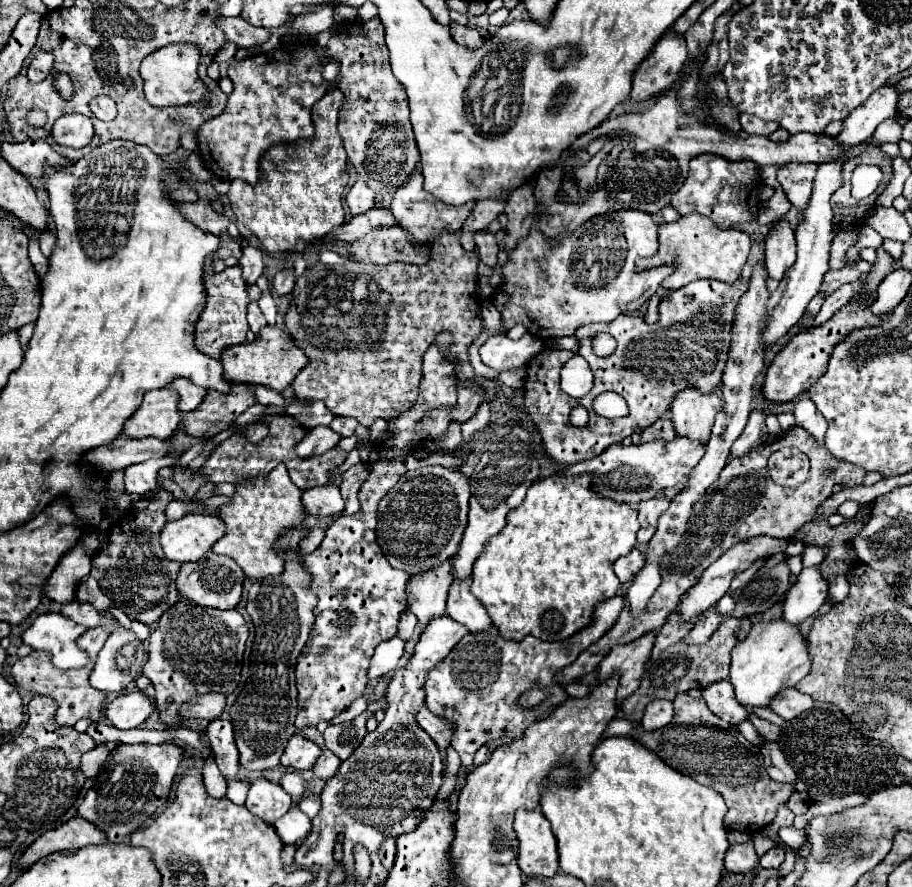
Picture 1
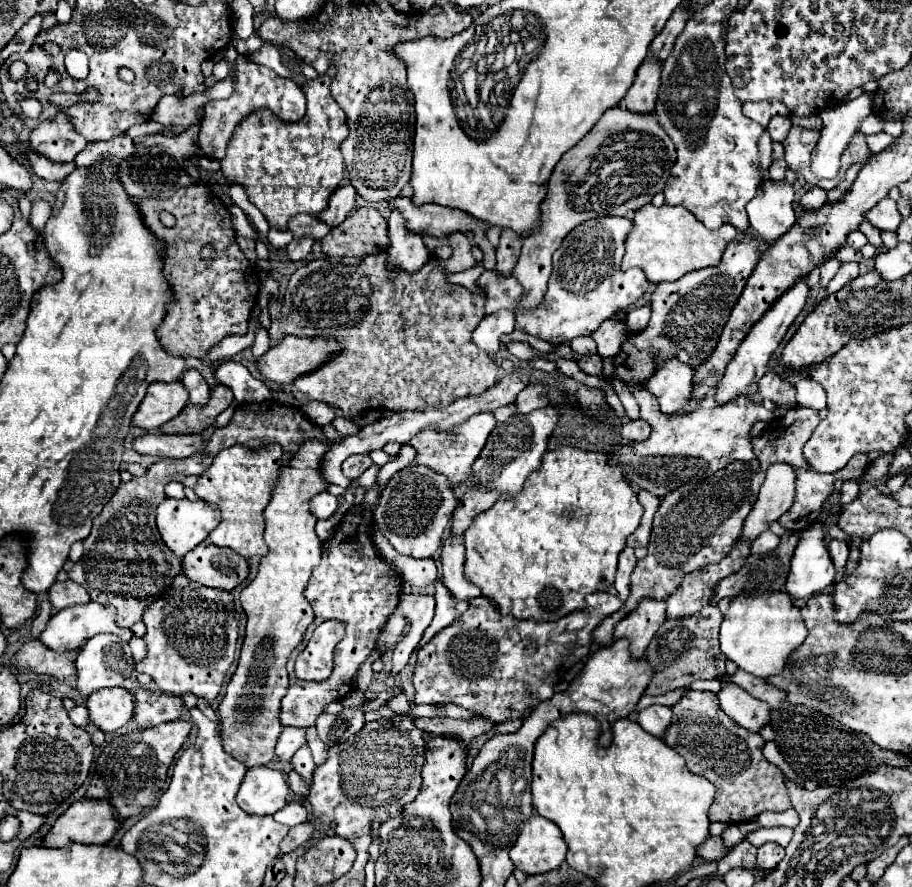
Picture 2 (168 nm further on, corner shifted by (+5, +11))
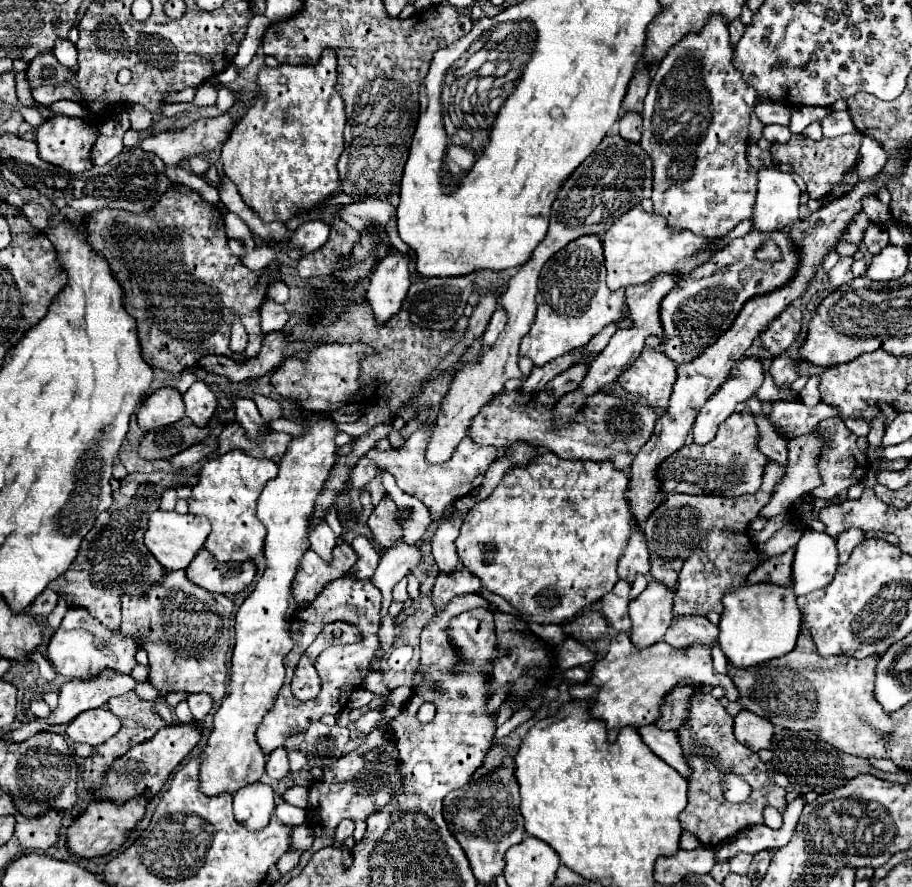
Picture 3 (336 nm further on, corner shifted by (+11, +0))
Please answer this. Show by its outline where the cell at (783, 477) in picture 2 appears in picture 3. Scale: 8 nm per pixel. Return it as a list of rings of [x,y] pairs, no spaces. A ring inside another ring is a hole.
[[[811,432],[799,438],[789,440],[789,462],[785,466],[785,476],[781,484],[773,490],[773,496],[767,506],[759,512],[761,518],[773,518],[785,514],[793,508],[797,498],[809,494],[813,488],[821,484],[817,474],[817,454],[821,452],[819,438]]]

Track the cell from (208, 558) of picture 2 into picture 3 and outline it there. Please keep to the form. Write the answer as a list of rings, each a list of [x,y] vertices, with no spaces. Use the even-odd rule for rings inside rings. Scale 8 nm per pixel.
[[[203,548],[189,568],[185,568],[187,578],[215,594],[233,596],[237,592],[243,592],[255,578],[255,564],[253,562],[241,562],[241,564],[221,564],[209,552]]]

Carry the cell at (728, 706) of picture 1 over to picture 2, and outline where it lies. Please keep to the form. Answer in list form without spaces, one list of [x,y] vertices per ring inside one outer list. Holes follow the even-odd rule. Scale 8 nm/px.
[[[725,681],[725,687],[723,691],[717,693],[717,697],[719,697],[721,709],[747,731],[757,733],[771,721],[771,707],[765,701],[755,699],[747,691],[739,689],[737,685],[731,685]]]

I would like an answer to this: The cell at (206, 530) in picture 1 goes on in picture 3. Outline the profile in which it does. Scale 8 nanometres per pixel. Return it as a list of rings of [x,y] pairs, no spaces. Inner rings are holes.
[[[155,510],[149,516],[149,526],[145,532],[145,544],[153,556],[163,564],[167,572],[173,570],[185,570],[189,562],[195,558],[195,554],[203,548],[207,536],[211,532],[211,524],[205,516],[193,516],[193,514],[177,514],[177,512],[163,512]]]

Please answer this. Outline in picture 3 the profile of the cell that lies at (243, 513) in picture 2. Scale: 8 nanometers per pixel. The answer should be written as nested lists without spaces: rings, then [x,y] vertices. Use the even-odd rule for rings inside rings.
[[[227,452],[219,458],[211,458],[199,472],[199,482],[193,486],[193,494],[187,500],[191,514],[203,514],[211,522],[211,534],[205,540],[205,548],[219,562],[245,562],[263,552],[265,528],[255,516],[257,498],[267,484],[275,478],[279,466],[269,458],[253,458],[245,452]]]

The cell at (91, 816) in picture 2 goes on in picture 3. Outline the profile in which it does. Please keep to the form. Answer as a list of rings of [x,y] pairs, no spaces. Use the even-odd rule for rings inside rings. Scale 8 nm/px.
[[[133,798],[121,806],[103,800],[103,802],[91,802],[87,810],[71,820],[67,828],[67,850],[79,858],[95,858],[95,856],[105,856],[113,850],[117,850],[129,836],[129,832],[137,826],[137,822],[145,816],[145,806],[147,800],[143,798]]]

